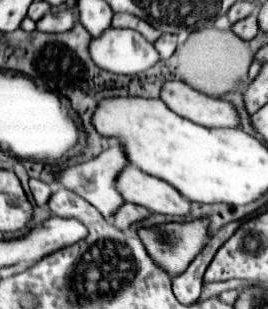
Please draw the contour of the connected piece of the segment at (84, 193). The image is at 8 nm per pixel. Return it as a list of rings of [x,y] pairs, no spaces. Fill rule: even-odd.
[[[113,144],[109,150],[105,150],[103,154],[99,154],[97,158],[93,160],[87,160],[87,162],[81,162],[81,164],[73,164],[73,166],[67,166],[59,172],[53,174],[53,178],[63,186],[67,188],[69,192],[81,196],[83,200],[87,200],[89,204],[93,204],[107,220],[111,220],[113,212],[119,208],[119,204],[123,204],[123,198],[119,196],[117,188],[115,188],[115,176],[123,170],[123,166],[127,166],[127,158],[125,154],[121,152],[123,148],[119,144]]]

